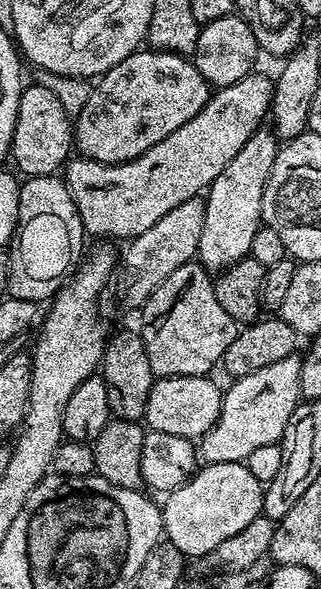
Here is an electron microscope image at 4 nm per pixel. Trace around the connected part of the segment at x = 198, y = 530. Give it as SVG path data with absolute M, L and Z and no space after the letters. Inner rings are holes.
M219 462L218 464L205 464L198 467L193 477L183 486L179 486L173 492L168 493L163 500L163 532L168 543L173 544L186 558L198 558L215 550L221 542L234 537L239 530L250 525L259 515L262 515L261 507L266 489L251 474L244 462Z

